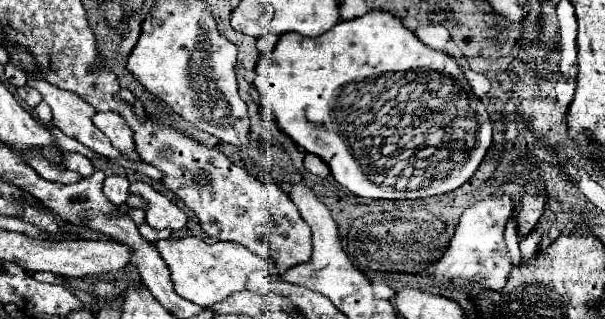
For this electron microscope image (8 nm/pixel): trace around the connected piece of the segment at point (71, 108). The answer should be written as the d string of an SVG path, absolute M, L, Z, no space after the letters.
M28 78L28 86L36 88L42 94L42 98L52 108L52 124L60 128L68 138L78 140L102 156L120 156L120 150L114 148L96 126L92 126L92 116L96 110L88 102L40 78Z

